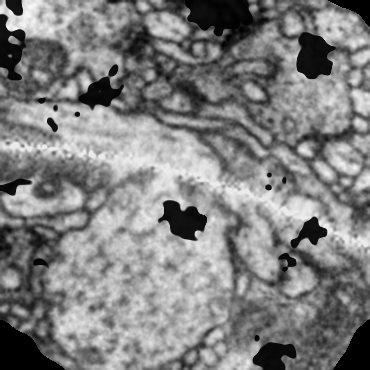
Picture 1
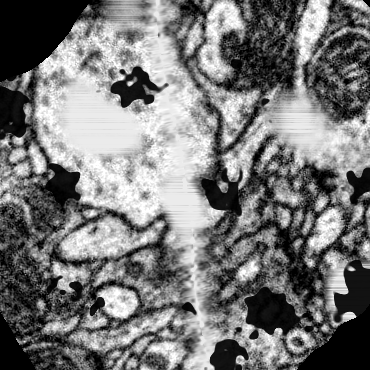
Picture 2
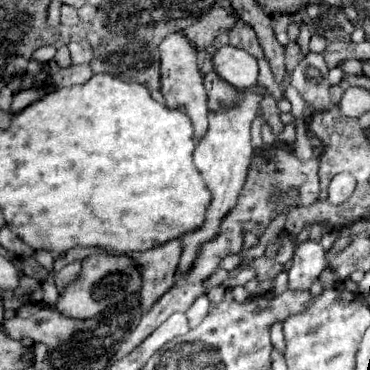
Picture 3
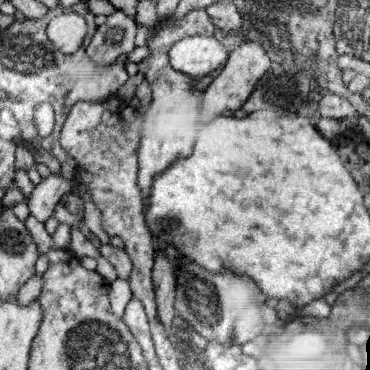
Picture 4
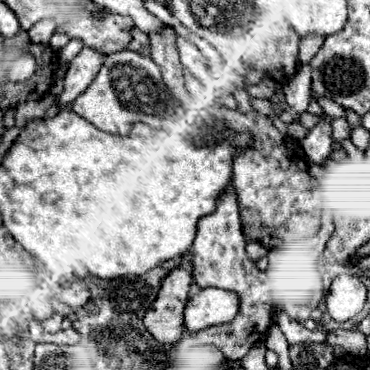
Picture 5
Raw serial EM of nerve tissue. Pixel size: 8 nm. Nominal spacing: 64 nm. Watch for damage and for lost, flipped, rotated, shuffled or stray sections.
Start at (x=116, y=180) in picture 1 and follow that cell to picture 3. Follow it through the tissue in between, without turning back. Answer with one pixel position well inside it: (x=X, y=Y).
(x=158, y=270)

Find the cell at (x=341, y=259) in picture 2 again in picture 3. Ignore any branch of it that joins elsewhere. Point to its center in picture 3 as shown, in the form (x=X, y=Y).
(x=358, y=253)

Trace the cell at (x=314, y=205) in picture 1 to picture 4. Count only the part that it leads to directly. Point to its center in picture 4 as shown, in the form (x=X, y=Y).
(x=194, y=55)

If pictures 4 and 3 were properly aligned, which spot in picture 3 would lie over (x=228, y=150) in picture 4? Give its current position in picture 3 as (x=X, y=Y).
(x=160, y=134)

